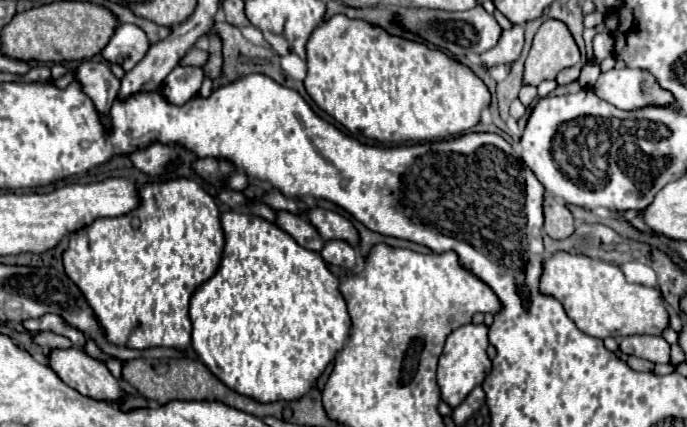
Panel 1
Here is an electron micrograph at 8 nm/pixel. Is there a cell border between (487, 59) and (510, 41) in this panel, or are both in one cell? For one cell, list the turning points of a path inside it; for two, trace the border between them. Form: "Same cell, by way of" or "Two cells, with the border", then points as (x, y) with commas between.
Same cell, by way of (497, 55)

